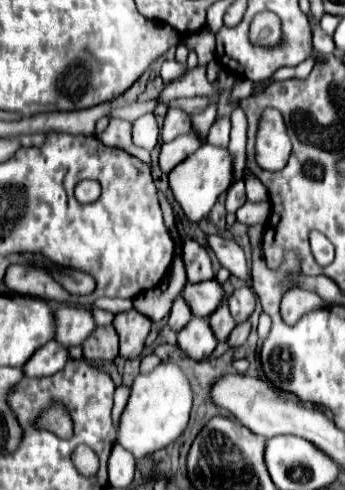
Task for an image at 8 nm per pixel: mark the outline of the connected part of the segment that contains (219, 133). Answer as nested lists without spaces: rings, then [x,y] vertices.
[[[229,116],[217,118],[215,124],[211,126],[209,134],[207,134],[207,142],[215,144],[215,146],[227,146],[229,144],[229,130],[231,130]]]

